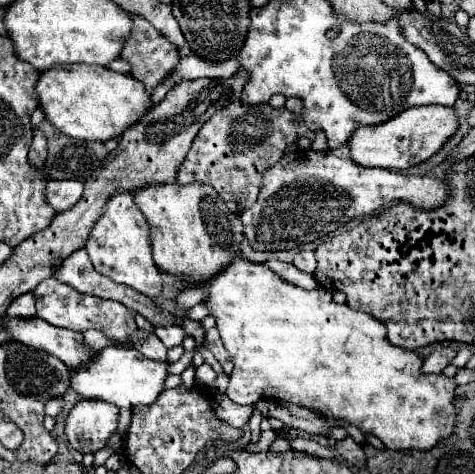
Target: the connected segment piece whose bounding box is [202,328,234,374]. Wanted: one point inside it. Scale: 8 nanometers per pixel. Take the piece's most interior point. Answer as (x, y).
(212, 341)

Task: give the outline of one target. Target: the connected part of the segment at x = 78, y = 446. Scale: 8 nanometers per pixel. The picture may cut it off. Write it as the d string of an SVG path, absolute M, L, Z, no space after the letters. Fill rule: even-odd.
M80 400L66 418L66 436L74 450L94 454L118 428L118 408L102 400Z

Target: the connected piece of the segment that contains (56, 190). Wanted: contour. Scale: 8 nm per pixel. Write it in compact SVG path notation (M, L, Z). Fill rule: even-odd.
M50 180L46 200L56 212L64 212L80 200L82 192L84 184L78 180Z

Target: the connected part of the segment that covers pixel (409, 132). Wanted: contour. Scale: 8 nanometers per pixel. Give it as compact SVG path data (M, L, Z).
M414 106L398 114L396 118L378 124L374 128L358 128L348 142L350 154L356 164L368 168L408 170L432 158L458 130L458 116L448 106Z

